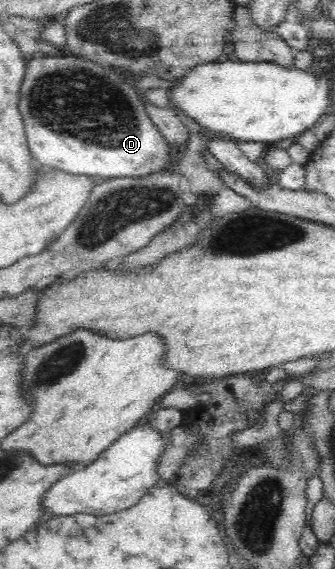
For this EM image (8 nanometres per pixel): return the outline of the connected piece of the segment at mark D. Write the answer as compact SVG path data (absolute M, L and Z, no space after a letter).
M38 55L28 60L20 86L22 112L30 154L39 164L68 174L104 178L145 177L158 171L172 171L169 142L147 115L144 99L123 74L106 69L78 55Z

